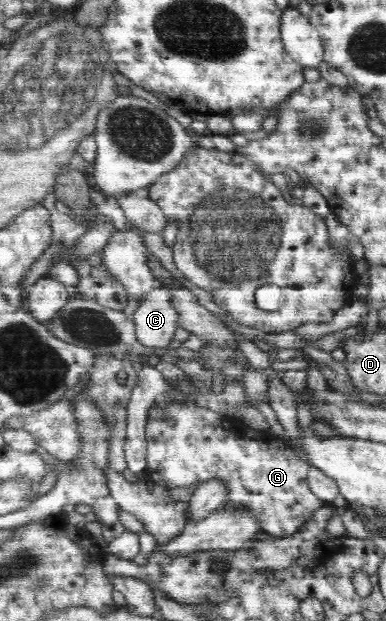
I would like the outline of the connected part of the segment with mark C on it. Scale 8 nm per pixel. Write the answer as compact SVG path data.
M156 286L144 295L134 311L133 322L137 340L160 353L173 339L177 328L177 313L171 304L167 287Z

